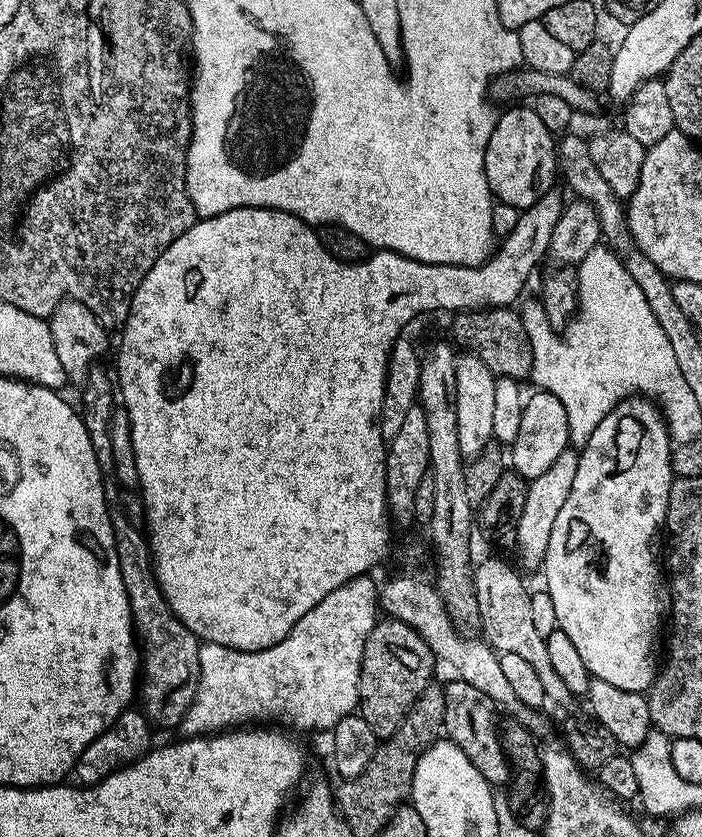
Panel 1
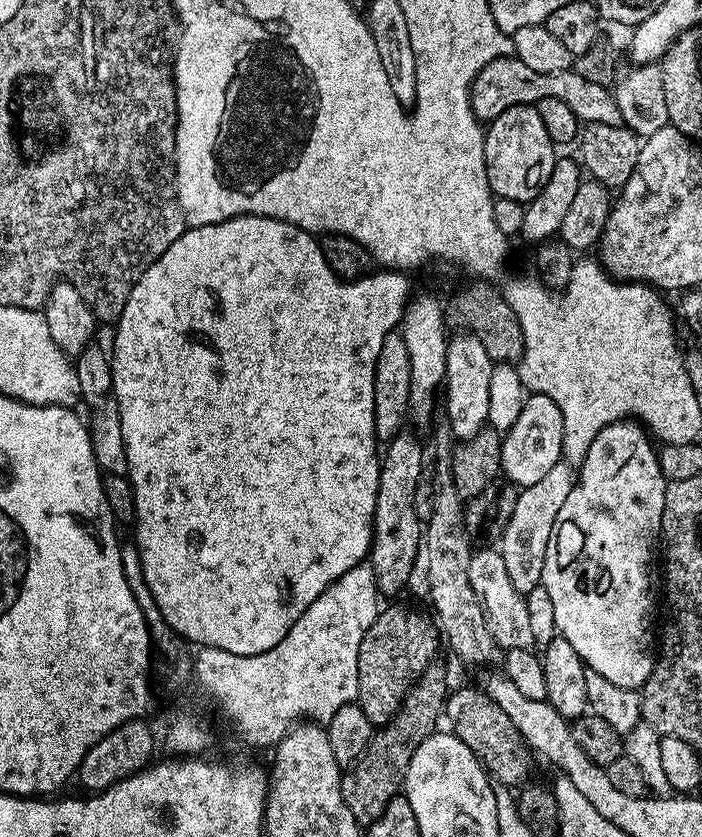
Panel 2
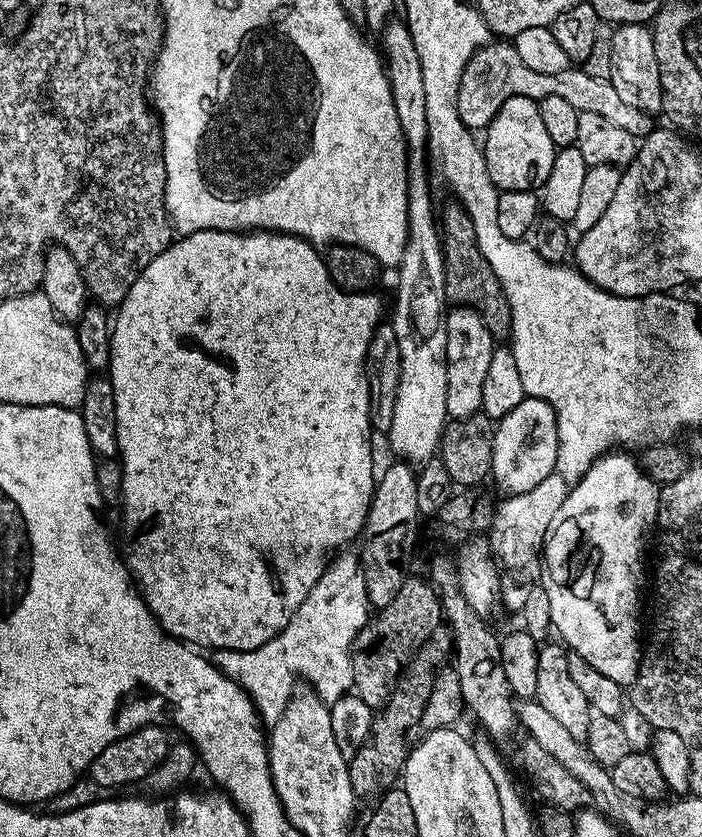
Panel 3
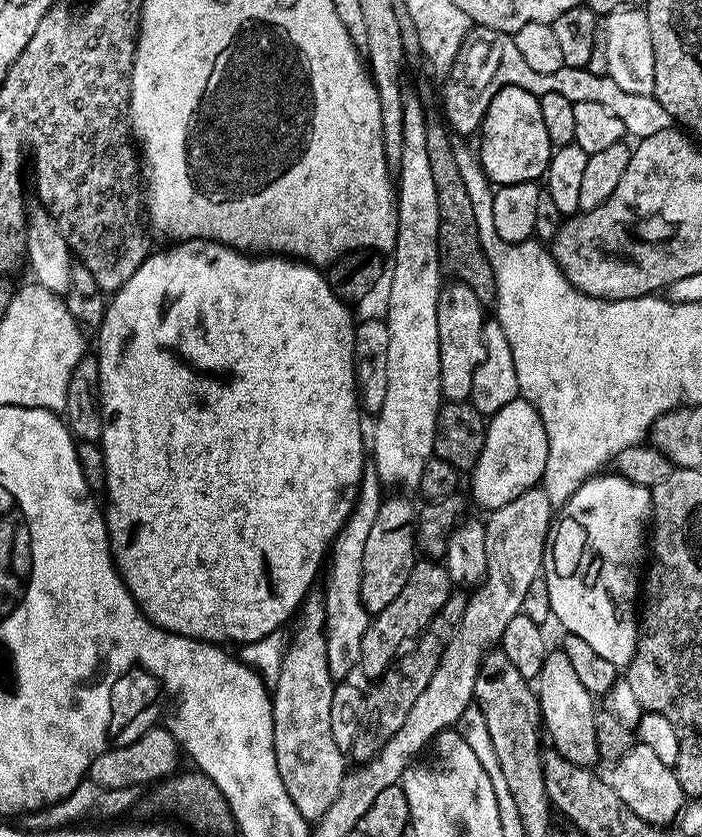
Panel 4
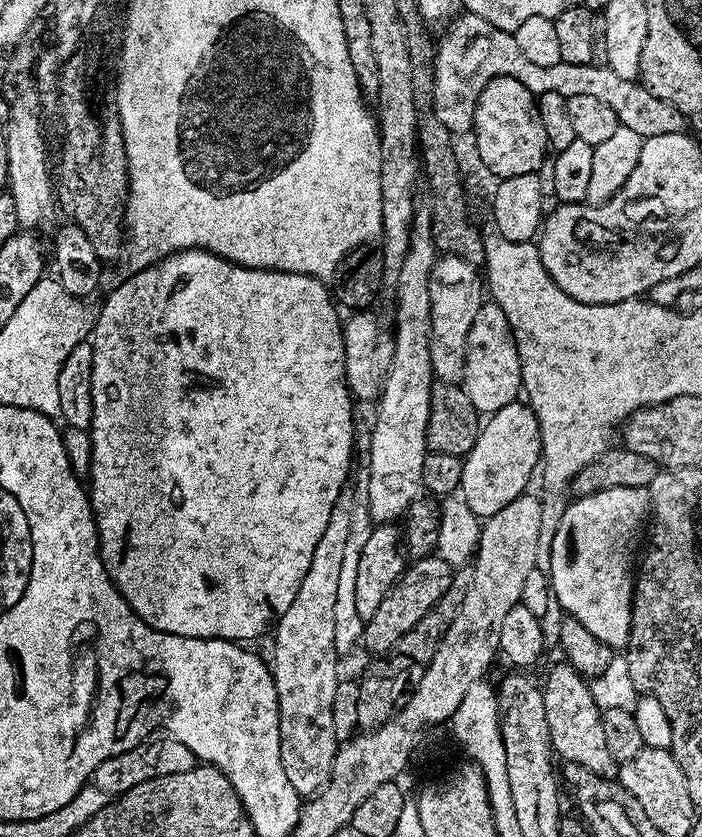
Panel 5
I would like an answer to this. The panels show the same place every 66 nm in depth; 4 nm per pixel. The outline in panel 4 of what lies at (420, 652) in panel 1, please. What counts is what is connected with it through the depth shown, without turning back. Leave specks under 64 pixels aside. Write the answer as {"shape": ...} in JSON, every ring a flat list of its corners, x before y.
{"shape":[[427,558,421,559,413,566,410,578,398,593,398,598,390,603,381,613,373,615,368,621,366,634,362,634,360,655,358,657,359,671,364,671,371,678,379,678,396,663,407,640,412,640,423,633,424,627,431,622,443,603,453,595,454,585,448,577,448,569,443,563,433,562]]}

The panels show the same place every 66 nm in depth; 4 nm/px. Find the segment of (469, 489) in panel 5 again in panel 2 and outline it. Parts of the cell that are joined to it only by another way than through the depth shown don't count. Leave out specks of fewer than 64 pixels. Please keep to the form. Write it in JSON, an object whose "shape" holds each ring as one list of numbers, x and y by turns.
{"shape":[[529,395,514,424,503,433,500,442,500,470,521,489,541,481,562,460,562,410,550,398]]}

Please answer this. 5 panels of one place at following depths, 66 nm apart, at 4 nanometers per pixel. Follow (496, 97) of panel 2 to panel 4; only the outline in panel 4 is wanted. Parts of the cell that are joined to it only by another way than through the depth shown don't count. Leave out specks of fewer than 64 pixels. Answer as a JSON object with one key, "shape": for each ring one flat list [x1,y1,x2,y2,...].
{"shape":[[479,26,473,27,464,39,456,61,447,69,448,81,444,84,444,115,447,127,457,136,475,137,480,130,486,110,490,106,490,98,498,94,506,86,522,86,522,90,530,90,540,97,542,94,562,94,562,98,570,98,573,104,578,102,600,102,602,106,614,110,618,118,622,118,624,131,629,137,636,136,640,140,650,138,650,134,669,131,673,127,672,116,666,112,666,106,656,101,655,95,626,94,618,82,608,76,594,74,589,68,559,68,554,74,538,74,518,54,515,39,507,32,490,30]]}

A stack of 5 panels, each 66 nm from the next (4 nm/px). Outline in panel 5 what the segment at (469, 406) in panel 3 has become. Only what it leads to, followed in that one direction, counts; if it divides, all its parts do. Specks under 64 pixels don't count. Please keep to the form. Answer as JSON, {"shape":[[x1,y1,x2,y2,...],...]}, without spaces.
{"shape":[[441,255,428,279,432,319,432,374,444,384,460,384,464,379,467,339,479,308,486,302,486,288,478,268,462,257]]}

